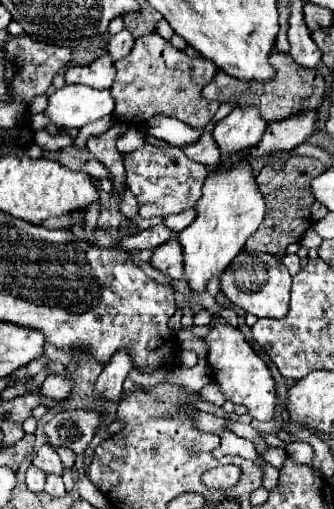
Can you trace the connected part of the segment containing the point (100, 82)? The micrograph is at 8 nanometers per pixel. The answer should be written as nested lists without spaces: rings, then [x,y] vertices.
[[[102,55],[92,65],[66,69],[64,79],[66,79],[66,85],[80,83],[92,89],[110,89],[110,85],[114,83],[114,63],[110,61],[108,55]]]

